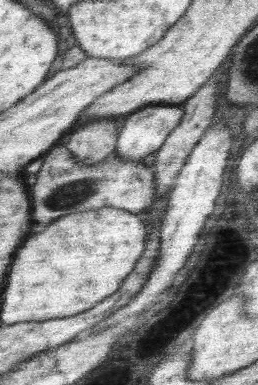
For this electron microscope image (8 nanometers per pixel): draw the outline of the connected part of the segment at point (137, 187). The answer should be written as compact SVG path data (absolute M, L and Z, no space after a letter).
M58 143L43 155L43 167L37 172L37 181L30 187L29 195L32 204L31 218L34 223L47 226L58 218L113 207L140 213L147 209L154 200L155 166L145 166L142 160L126 160L120 154L112 153L105 160L93 165L83 165Z

